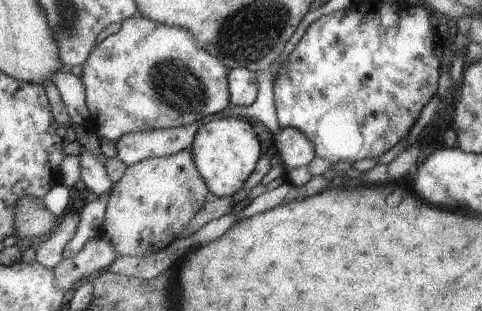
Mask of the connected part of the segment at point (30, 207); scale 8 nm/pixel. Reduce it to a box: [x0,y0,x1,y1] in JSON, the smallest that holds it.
[16,195,58,238]

